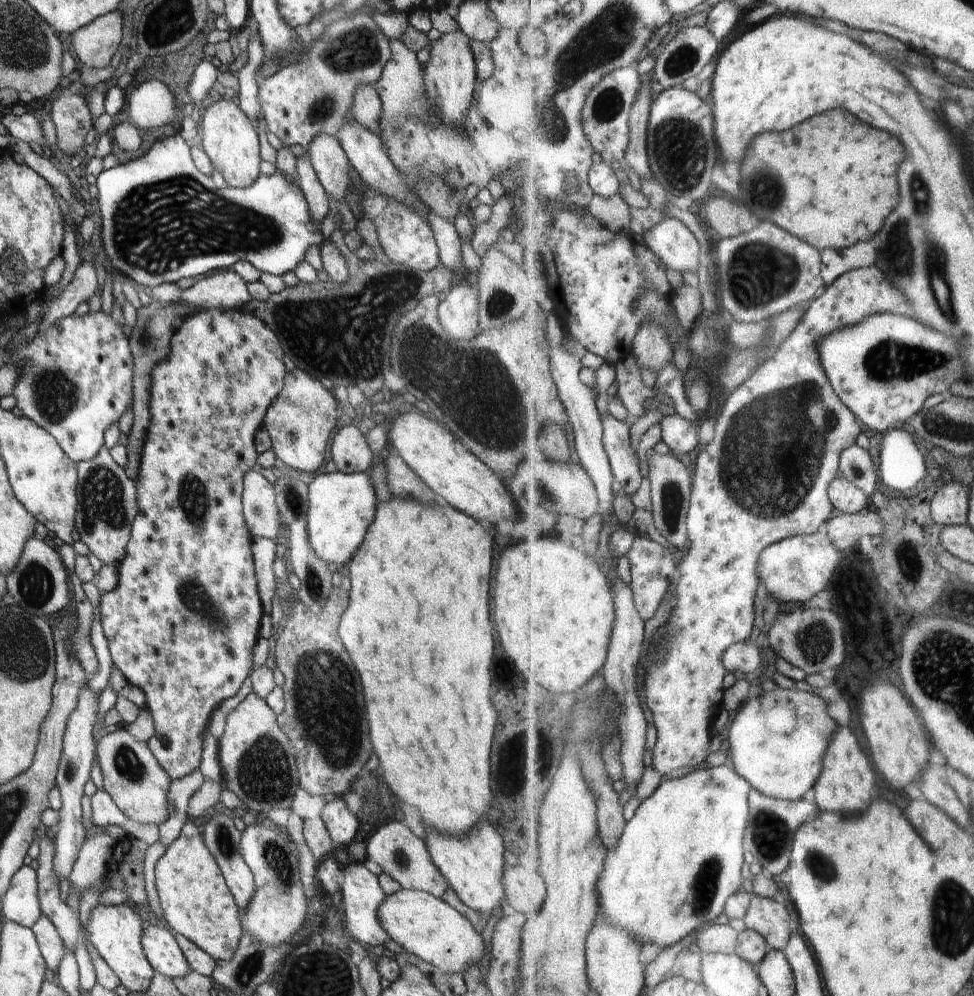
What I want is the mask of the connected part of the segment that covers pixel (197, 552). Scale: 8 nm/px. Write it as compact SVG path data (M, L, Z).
M208 309L186 316L184 322L176 326L170 340L168 358L156 364L150 376L152 378L148 402L150 426L146 432L141 455L139 477L135 482L137 513L131 524L130 540L125 548L125 557L116 566L118 584L114 590L101 593L98 612L100 612L100 624L108 643L113 665L122 672L128 683L144 692L146 710L152 714L155 730L154 736L147 740L148 748L170 778L182 778L200 766L204 733L212 711L226 698L236 696L242 682L252 672L252 650L259 638L263 610L260 596L258 596L251 549L252 536L246 526L241 496L243 478L257 463L258 454L254 444L256 432L263 428L266 410L272 406L272 402L278 398L278 394L284 388L284 378L287 373L284 357L278 335L255 315L240 309Z

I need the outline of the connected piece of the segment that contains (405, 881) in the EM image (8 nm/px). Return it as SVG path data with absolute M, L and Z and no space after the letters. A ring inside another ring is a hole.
M396 821L386 823L370 838L366 846L367 858L376 862L382 872L396 880L402 889L424 891L439 899L446 894L449 882L434 866L425 841L416 837L404 823Z

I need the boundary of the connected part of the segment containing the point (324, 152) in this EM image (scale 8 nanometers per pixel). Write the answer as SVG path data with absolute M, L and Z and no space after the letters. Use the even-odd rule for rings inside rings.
M316 134L307 150L312 168L328 196L346 203L346 194L352 192L352 168L340 143L328 134Z

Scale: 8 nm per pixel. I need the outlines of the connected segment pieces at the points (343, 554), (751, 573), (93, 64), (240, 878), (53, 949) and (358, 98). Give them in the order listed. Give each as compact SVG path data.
M332 472L316 474L309 484L306 510L306 536L314 556L324 564L344 564L362 544L368 527L376 514L376 496L368 473L344 474Z
M871 266L870 268L862 268L862 270L851 270L838 277L829 287L825 293L815 300L812 306L806 312L804 320L800 326L795 330L794 334L782 345L782 348L772 357L766 357L755 373L748 379L748 382L732 393L732 400L728 400L728 404L724 406L722 414L719 416L717 427L715 428L715 437L711 443L700 449L700 454L697 461L697 473L695 478L695 489L692 494L692 502L690 514L688 514L688 538L691 538L692 548L688 555L684 557L681 565L681 577L679 578L679 585L676 589L676 602L674 604L673 613L669 621L653 636L655 647L660 646L660 659L656 658L656 664L648 669L647 680L645 683L646 691L646 706L652 709L654 714L654 725L658 732L658 739L654 748L654 768L657 769L663 776L667 774L674 774L680 768L698 768L702 764L706 764L710 752L712 752L712 724L716 720L716 716L724 710L724 678L726 678L727 666L724 666L724 654L727 650L736 643L749 642L752 632L754 632L754 620L756 620L756 594L758 594L758 586L760 586L760 554L769 546L777 542L792 538L795 536L813 535L818 531L825 530L826 525L834 516L836 507L830 498L829 489L832 482L836 480L838 472L841 470L841 457L844 450L854 446L858 442L858 436L862 434L862 426L858 422L858 416L855 411L851 409L840 398L836 392L835 386L832 386L828 372L822 366L822 358L820 358L820 342L822 338L830 336L858 323L864 322L866 318L880 314L880 312L892 312L894 308L900 308L900 314L908 316L912 314L912 306L906 300L906 296L902 294L902 290L890 282L886 278L886 274L878 268L878 266Z
M118 12L95 18L72 33L72 50L90 68L108 68L123 40L123 15Z
M217 808L214 816L205 824L202 838L206 848L208 848L208 852L212 854L212 858L214 858L218 868L220 868L220 874L224 877L224 882L232 893L238 908L241 911L246 910L248 904L250 904L250 900L252 900L252 896L254 896L256 886L254 886L252 870L248 868L248 865L244 862L242 856L240 856L241 832L236 829L233 816L230 816L223 808Z
M44 914L38 918L38 922L32 926L31 931L36 937L42 958L46 962L46 966L55 973L62 962L65 946L62 939L58 936L54 924L50 922L50 918L46 918Z
M362 83L356 86L351 111L360 126L366 126L370 132L379 134L382 102L372 84Z

